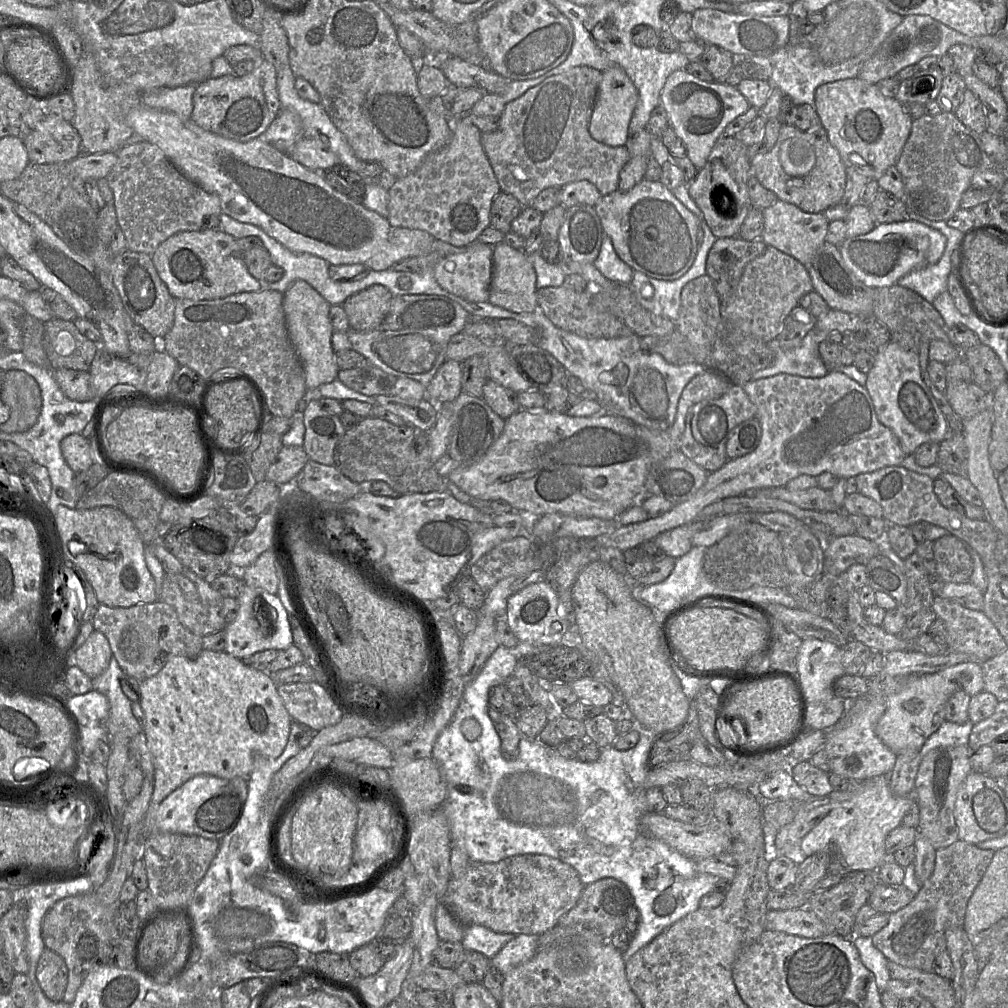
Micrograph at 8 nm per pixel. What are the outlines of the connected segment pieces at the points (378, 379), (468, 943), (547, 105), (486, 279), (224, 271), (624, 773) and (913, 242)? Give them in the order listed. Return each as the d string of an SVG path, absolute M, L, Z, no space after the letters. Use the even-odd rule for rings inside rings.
M372 365L341 369L337 379L348 388L367 396L391 395L397 377Z
M473 924L465 926L461 943L466 951L477 951L491 959L514 936L510 933L494 932L485 926Z
M576 66L550 76L528 89L520 97L506 103L495 131L481 133L481 143L502 192L511 194L523 206L530 206L536 196L549 187L562 186L580 180L594 184L602 196L618 188L619 174L628 160L628 150L596 141L589 132L589 122L596 102L602 72Z
M479 241L460 253L441 258L434 267L437 283L469 302L487 302L492 277L493 246Z
M221 229L178 232L163 241L151 257L175 299L210 300L264 288L264 283L249 273L236 239Z
M499 646L498 648L496 648L493 654L485 662L477 676L466 686L460 704L456 709L452 720L441 732L434 744L432 750L432 758L438 764L447 785L447 796L444 803L442 804L442 811L447 818L450 828L451 848L453 845L463 847L469 856L470 862L479 863L495 863L505 858L522 854L547 855L572 866L578 872L579 878L584 886L606 877L620 880L629 888L634 899L634 906L640 914L639 927L637 931L633 934L632 941L627 948L627 953L632 952L634 949L636 949L637 952L642 947L649 944L654 938L656 938L671 925L684 918L686 915L697 910L699 908L699 902L702 896L709 892L712 892L714 883L720 878L704 872L700 872L697 869L694 860L682 855L681 853L669 847L664 842L645 835L640 830L639 821L645 813L649 812L645 798L647 790L645 790L644 788L644 781L649 770L648 756L650 748L652 746L652 735L651 733L647 733L643 729L643 727L630 712L628 712L628 719L632 722L631 730L638 731L640 739L638 743L629 750L619 751L613 746L609 746L607 748L601 749L600 757L598 760L594 762L583 762L577 759L565 759L557 752L556 748L549 747L548 745L538 740L529 740L525 737L521 737L518 745L517 758L514 760L506 760L502 756L500 736L498 735L488 715L488 708L490 707L488 702L488 695L492 687L499 684L504 684L506 679L514 674L516 669L516 662L517 656L515 655L514 649L508 649L504 646ZM469 718L475 719L481 726L481 735L478 739L474 741L466 740L461 731L463 721Z
M913 220L876 224L868 233L845 238L838 246L844 262L856 278L870 288L892 286L907 273L935 264L946 248L947 238L940 231Z

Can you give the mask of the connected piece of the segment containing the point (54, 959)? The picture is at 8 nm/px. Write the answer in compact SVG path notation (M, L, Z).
M45 947L37 963L36 979L49 1000L63 1001L68 984L68 968L59 954Z

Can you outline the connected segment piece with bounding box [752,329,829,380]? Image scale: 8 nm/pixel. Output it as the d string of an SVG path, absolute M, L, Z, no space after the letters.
M813 329L810 330L800 346L784 350L777 338L767 343L768 348L775 354L772 365L758 370L752 375L752 380L759 380L780 373L798 375L805 378L820 378L829 370L819 355L819 342L822 337Z

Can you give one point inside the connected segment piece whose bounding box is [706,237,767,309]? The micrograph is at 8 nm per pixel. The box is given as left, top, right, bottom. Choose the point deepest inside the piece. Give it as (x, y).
(727, 258)

